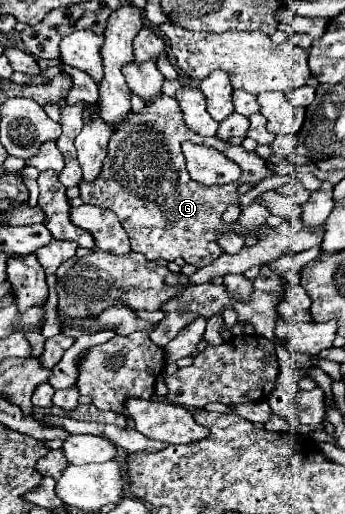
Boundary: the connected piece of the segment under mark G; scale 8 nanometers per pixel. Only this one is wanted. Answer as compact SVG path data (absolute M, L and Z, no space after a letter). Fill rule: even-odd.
M160 94L160 98L146 102L140 112L132 112L124 118L122 124L116 126L100 176L94 182L82 180L78 188L82 202L108 208L118 216L134 252L144 254L148 260L162 258L174 262L176 258L182 258L186 264L202 268L218 258L218 254L222 254L222 248L216 244L216 234L222 230L234 230L242 236L254 234L256 238L262 238L268 232L270 226L260 226L250 232L238 226L238 222L226 226L222 222L222 212L230 204L238 204L240 184L258 184L264 176L270 174L272 172L266 168L266 162L256 152L246 152L242 146L222 142L216 136L206 138L192 132L182 120L178 102L166 94ZM184 140L220 150L242 168L240 180L224 186L204 186L194 182L186 170L184 154L180 148Z

